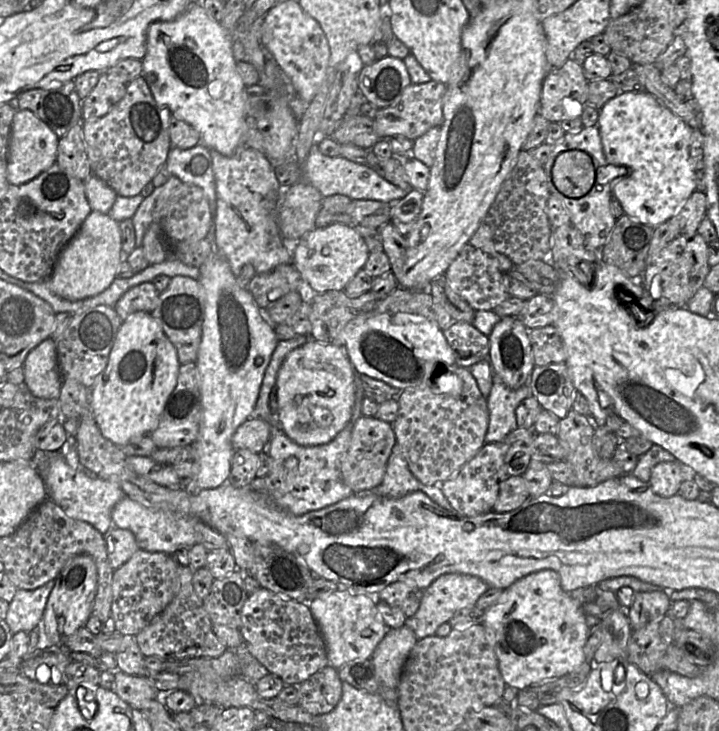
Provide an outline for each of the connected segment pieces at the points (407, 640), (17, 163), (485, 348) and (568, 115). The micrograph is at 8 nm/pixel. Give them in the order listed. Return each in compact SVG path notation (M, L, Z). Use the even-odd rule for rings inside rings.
M403 625L389 629L379 642L371 660L377 678L385 687L397 689L405 661L417 641L413 630Z
M18 109L13 118L8 147L8 182L21 185L50 168L56 162L58 142L58 136L33 112Z
M455 322L443 334L455 355L455 363L469 368L489 355L489 337L471 323Z
M569 58L556 68L552 68L542 83L540 97L540 113L551 122L561 122L565 119L580 118L587 100L588 80L584 75L583 66Z

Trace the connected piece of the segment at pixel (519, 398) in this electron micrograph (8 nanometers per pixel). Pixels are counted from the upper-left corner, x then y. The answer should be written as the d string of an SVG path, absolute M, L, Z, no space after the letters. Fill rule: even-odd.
M494 373L492 388L486 398L489 424L485 435L485 443L504 441L505 437L518 427L515 410L530 395L528 384L518 389L511 389Z

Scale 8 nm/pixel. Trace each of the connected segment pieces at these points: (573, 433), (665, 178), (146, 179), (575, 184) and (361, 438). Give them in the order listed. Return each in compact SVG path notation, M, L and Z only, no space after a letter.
M572 409L559 421L557 436L565 449L565 461L574 471L574 487L596 486L608 479L625 474L613 459L604 459L597 454L593 444L595 430L592 416L586 417Z
M619 92L599 110L597 126L607 161L627 170L626 175L613 180L612 188L612 196L620 202L625 215L653 228L671 219L696 191L695 171L689 156L692 129L646 92Z
M139 75L133 79L127 84L124 97L106 115L92 121L81 122L92 174L103 180L119 196L139 195L167 161L172 148L169 136L170 118L170 111L155 101L143 76Z
M581 150L560 153L552 167L552 179L556 189L568 198L581 198L595 182L592 158Z
M361 416L355 423L348 447L342 455L341 474L345 484L354 492L377 487L385 474L387 462L396 444L392 423L376 417Z

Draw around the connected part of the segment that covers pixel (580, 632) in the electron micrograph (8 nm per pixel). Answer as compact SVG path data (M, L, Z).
M541 570L515 581L504 590L500 601L485 610L483 625L505 684L519 690L573 673L586 661L584 646L589 631L586 614L571 595L563 590L560 575L554 570Z

